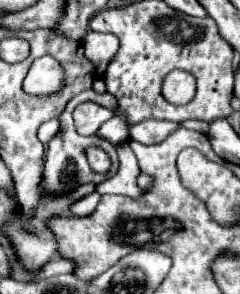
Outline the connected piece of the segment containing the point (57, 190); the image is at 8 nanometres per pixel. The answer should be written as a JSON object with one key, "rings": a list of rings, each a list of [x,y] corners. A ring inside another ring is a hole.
{"rings":[[[83,91],[83,93],[75,95],[75,97],[67,103],[65,111],[63,111],[61,117],[59,117],[59,121],[61,121],[61,129],[59,129],[57,137],[49,143],[49,149],[47,149],[47,155],[45,155],[45,167],[43,167],[41,183],[39,183],[39,187],[41,187],[41,191],[43,191],[45,195],[61,197],[61,195],[67,195],[69,191],[73,191],[75,187],[79,187],[79,185],[83,185],[83,183],[99,183],[99,179],[105,181],[105,177],[111,177],[111,175],[117,171],[117,167],[119,167],[119,159],[117,159],[117,151],[115,151],[117,147],[115,147],[113,143],[109,143],[107,139],[99,139],[97,135],[93,135],[93,137],[85,137],[85,135],[79,135],[79,133],[75,131],[71,113],[73,113],[73,109],[75,109],[79,103],[83,103],[83,101],[95,101],[95,103],[99,103],[99,105],[111,107],[113,111],[115,111],[115,107],[117,107],[113,95],[109,95],[109,93],[99,95],[99,93],[95,93],[95,91]],[[91,143],[103,147],[103,149],[107,151],[107,155],[111,157],[113,165],[111,165],[111,171],[109,171],[107,175],[99,175],[99,173],[95,173],[95,171],[89,167],[89,163],[85,163],[85,153],[83,153],[83,149],[85,149],[87,145],[91,145]]]}

